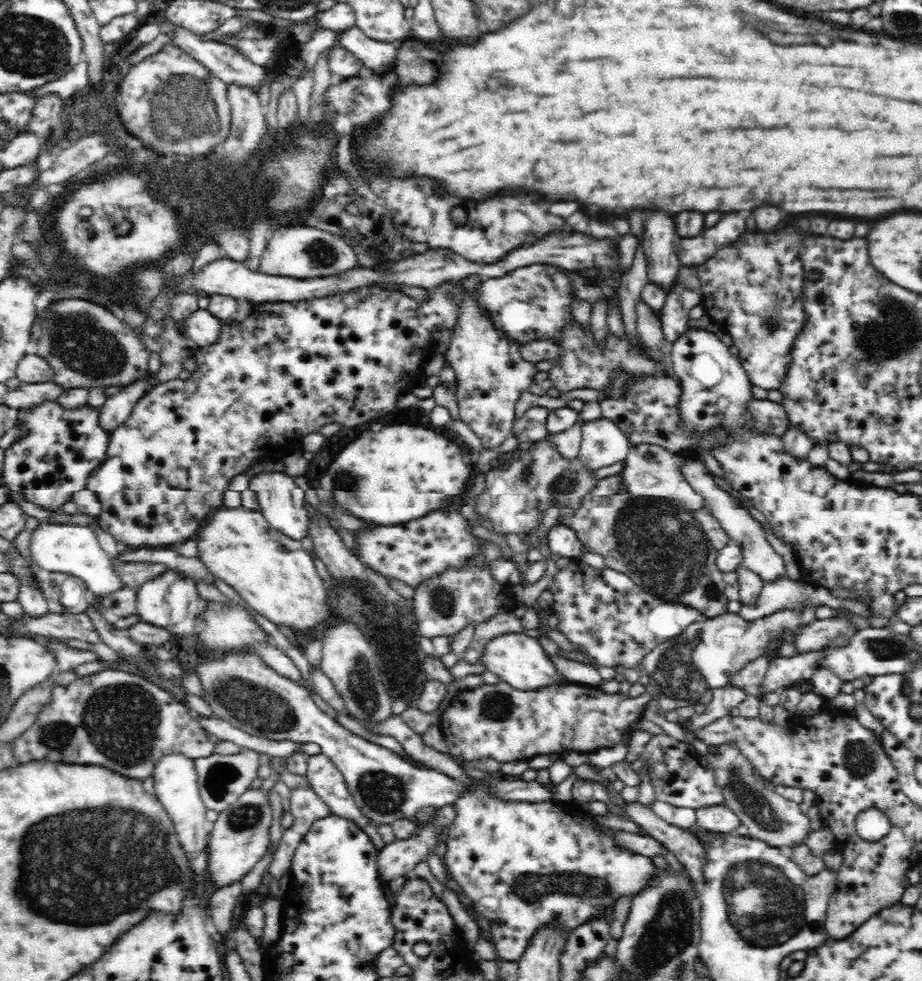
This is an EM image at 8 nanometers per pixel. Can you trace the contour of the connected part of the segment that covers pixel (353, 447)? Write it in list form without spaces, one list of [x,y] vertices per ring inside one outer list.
[[[394,424],[380,432],[366,430],[334,456],[330,468],[320,476],[320,484],[336,494],[337,504],[350,515],[382,526],[404,524],[469,490],[472,474],[460,452],[454,442],[420,426]]]

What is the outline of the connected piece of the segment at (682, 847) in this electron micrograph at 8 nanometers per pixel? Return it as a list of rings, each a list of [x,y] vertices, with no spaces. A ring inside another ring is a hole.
[[[610,796],[610,801],[613,804],[627,811],[629,819],[632,820],[636,825],[638,825],[646,834],[650,837],[653,837],[658,843],[661,843],[667,851],[674,853],[674,856],[682,863],[682,866],[690,872],[690,876],[694,881],[699,884],[704,884],[706,882],[706,875],[704,875],[704,867],[708,864],[708,853],[706,849],[701,845],[701,842],[695,840],[690,834],[687,834],[685,830],[681,830],[672,824],[664,821],[662,818],[659,818],[651,809],[651,807],[646,807],[641,803],[628,803],[621,804],[614,802],[613,797]]]

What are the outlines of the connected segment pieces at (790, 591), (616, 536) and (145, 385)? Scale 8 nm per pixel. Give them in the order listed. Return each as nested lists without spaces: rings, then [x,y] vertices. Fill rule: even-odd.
[[[782,577],[778,580],[773,580],[771,583],[764,583],[760,594],[758,594],[758,598],[756,598],[756,602],[754,604],[744,604],[742,602],[742,606],[739,610],[739,616],[744,618],[746,621],[754,621],[770,614],[775,614],[774,612],[778,612],[778,610],[784,610],[784,608],[800,608],[803,609],[810,605],[814,608],[819,606],[830,606],[831,609],[834,608],[847,608],[847,610],[852,610],[856,615],[864,616],[866,619],[869,617],[873,617],[873,613],[865,606],[864,603],[854,600],[852,598],[842,598],[842,597],[834,597],[830,590],[824,588],[820,585],[810,585],[806,582],[801,581],[793,581],[788,577]]]
[[[608,476],[598,481],[596,487],[581,500],[582,506],[575,510],[572,518],[560,516],[557,524],[572,529],[580,542],[582,549],[596,552],[603,556],[606,568],[614,568],[618,572],[627,574],[636,584],[649,593],[674,603],[684,603],[688,608],[700,611],[702,616],[712,619],[727,612],[727,598],[723,593],[723,572],[716,567],[717,551],[708,541],[700,524],[690,515],[688,510],[677,509],[668,505],[664,509],[664,498],[650,498],[649,496],[632,496],[627,493],[621,477]]]
[[[149,377],[136,380],[136,382],[123,387],[114,396],[109,396],[104,406],[99,408],[98,425],[100,429],[114,432],[126,419],[131,416],[136,402],[143,398],[152,386],[149,384]]]

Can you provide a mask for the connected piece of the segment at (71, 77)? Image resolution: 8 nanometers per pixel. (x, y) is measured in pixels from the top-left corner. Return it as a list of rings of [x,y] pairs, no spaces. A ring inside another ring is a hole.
[[[86,59],[81,60],[80,64],[76,64],[71,72],[64,74],[62,78],[52,80],[52,82],[48,82],[44,86],[31,90],[32,96],[46,97],[58,95],[63,101],[67,98],[75,97],[90,86],[87,66],[88,62]]]

